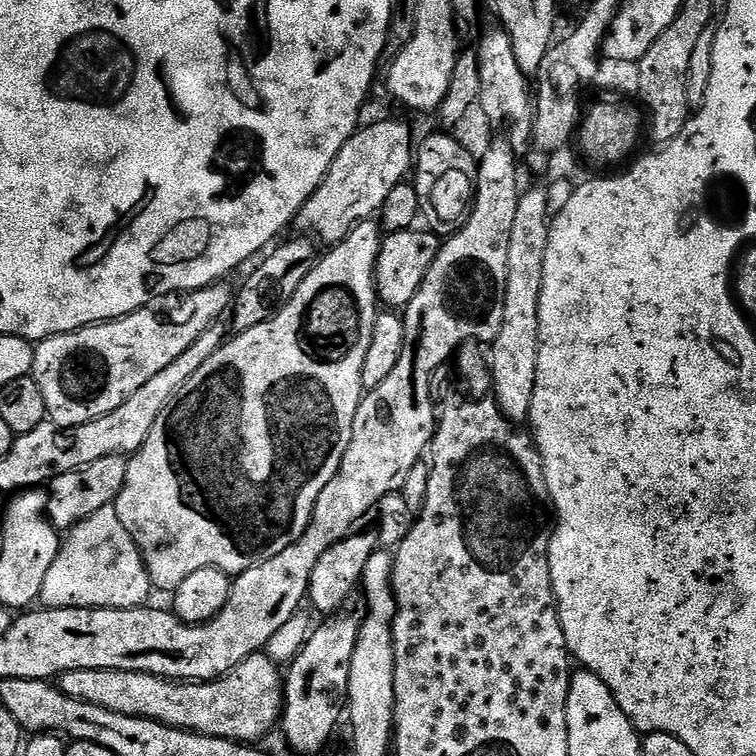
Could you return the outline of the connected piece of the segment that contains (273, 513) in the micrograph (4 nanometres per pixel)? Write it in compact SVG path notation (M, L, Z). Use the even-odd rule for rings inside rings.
M375 219L361 220L356 229L341 240L339 244L329 247L328 253L321 255L315 266L306 274L306 282L298 286L294 298L282 306L282 310L270 322L262 322L262 326L254 326L254 330L233 335L225 339L224 345L198 369L198 374L178 390L178 394L158 414L158 422L154 422L154 430L146 438L146 442L128 461L126 482L122 486L120 496L114 505L118 518L122 518L122 526L140 547L144 555L144 565L148 568L148 577L152 579L153 589L175 593L177 586L186 582L190 574L203 568L221 568L229 574L239 574L282 554L286 546L298 542L302 534L306 534L312 525L314 506L318 502L318 494L326 490L330 478L338 474L338 466L342 466L342 458L350 446L352 427L356 411L366 389L362 386L362 362L366 362L366 350L370 350L370 334L374 334L374 322L378 315L378 297L376 295L376 259L382 243L381 225Z

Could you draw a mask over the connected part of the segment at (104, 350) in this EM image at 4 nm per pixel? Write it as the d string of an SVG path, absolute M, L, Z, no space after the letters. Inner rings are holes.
M221 282L193 292L178 292L170 296L162 296L158 302L149 304L147 308L140 308L137 312L132 312L121 320L106 320L102 324L92 324L89 328L80 328L77 332L67 332L61 336L47 336L44 340L39 341L35 345L36 357L32 363L30 374L38 382L38 386L42 386L42 398L46 398L48 420L53 424L61 424L63 428L77 428L86 422L94 422L98 418L110 414L110 410L118 410L118 406L122 406L122 402L126 402L130 398L130 394L134 394L134 390L142 390L142 386L146 386L146 382L150 382L150 378L154 378L154 374L162 374L162 370L166 370L166 366L170 366L170 362L174 362L174 358L186 354L186 350L190 350L190 346L194 346L194 342L198 342L200 335L209 326L217 323L221 319L220 315L224 311L225 315L233 307L233 304L234 288L231 288L228 282Z

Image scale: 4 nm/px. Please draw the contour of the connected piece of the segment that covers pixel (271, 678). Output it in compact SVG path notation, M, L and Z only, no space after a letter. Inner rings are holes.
M267 654L246 658L237 668L217 680L177 682L154 674L130 670L70 670L58 678L58 687L70 698L114 710L118 714L156 720L169 728L217 736L249 746L255 745L272 727L279 725L285 706L285 677Z

